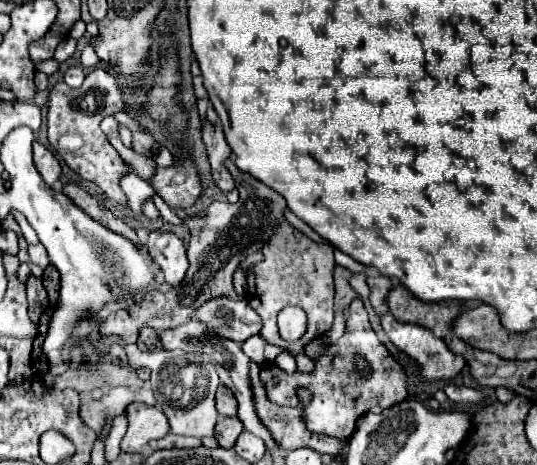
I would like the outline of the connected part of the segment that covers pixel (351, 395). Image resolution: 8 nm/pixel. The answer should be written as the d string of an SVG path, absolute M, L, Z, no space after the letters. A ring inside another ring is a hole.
M360 298L352 300L348 308L346 332L336 342L326 346L326 352L314 360L316 370L312 374L286 374L276 364L260 366L260 380L266 384L268 396L272 402L280 406L298 406L298 388L306 388L312 392L312 402L304 406L304 420L306 426L316 434L336 436L336 438L350 438L356 426L356 420L366 414L372 406L390 408L400 404L408 398L408 376L404 368L392 358L386 346L378 340L376 332L368 322L368 314ZM354 356L366 356L370 360L370 380L350 380L350 360Z

